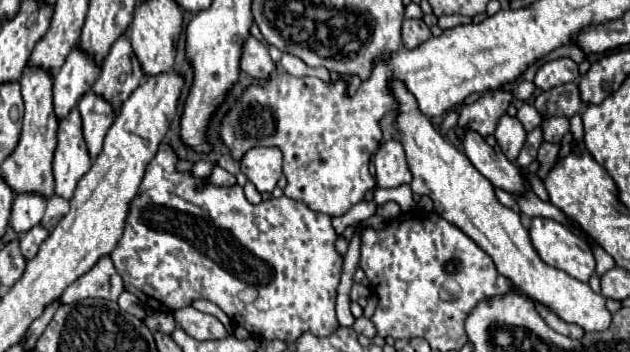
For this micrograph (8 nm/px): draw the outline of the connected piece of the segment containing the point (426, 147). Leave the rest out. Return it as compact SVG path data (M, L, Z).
M395 83L395 99L399 99L395 125L401 133L407 165L413 175L413 193L431 197L435 203L435 213L467 233L493 259L499 273L509 277L511 283L521 287L531 299L547 305L561 319L577 323L585 331L607 329L611 325L611 313L605 307L605 297L593 293L587 283L581 283L565 271L543 263L531 245L529 231L525 231L519 221L519 213L503 207L495 197L493 185L479 175L475 167L471 167L471 161L459 149L455 149L435 131L429 117L419 111L415 95L411 95L407 87L399 87L399 83Z

